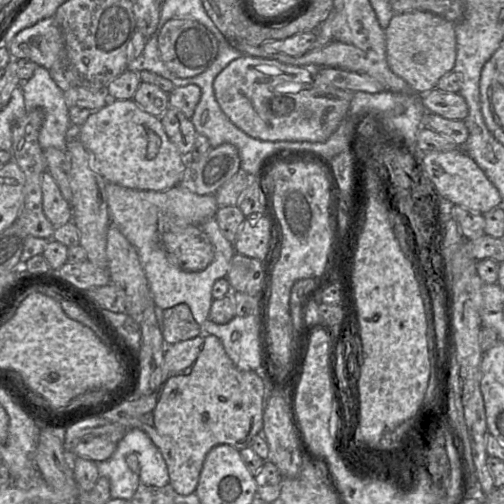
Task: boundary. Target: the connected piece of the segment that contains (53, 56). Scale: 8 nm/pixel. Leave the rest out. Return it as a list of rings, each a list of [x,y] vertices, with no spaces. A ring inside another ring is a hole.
[[[54,17],[18,32],[9,44],[13,59],[28,59],[46,69],[63,55],[64,39]]]

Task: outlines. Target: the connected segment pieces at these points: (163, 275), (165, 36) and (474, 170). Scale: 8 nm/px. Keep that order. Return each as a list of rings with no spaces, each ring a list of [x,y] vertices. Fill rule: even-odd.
[[[107,181],[105,190],[110,223],[113,223],[136,249],[154,304],[163,310],[177,304],[187,304],[195,321],[202,325],[209,318],[210,307],[213,301],[212,287],[216,280],[227,276],[231,260],[236,253],[233,243],[229,242],[224,237],[215,219],[216,212],[219,208],[215,196],[198,195],[179,185],[165,191],[151,191],[134,190]],[[160,215],[174,215],[189,224],[200,225],[214,247],[214,259],[204,270],[199,272],[187,272],[180,269],[169,259],[165,249],[160,243],[158,233],[158,219]]]
[[[171,19],[158,36],[158,50],[164,65],[179,78],[201,74],[213,62],[218,52],[218,41],[202,24],[192,19]]]
[[[461,150],[419,153],[423,171],[436,192],[450,204],[484,214],[500,206],[501,196],[473,159]]]

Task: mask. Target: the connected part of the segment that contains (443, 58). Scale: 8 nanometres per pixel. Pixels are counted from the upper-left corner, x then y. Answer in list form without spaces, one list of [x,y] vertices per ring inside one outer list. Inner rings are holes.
[[[427,11],[395,14],[385,30],[386,57],[390,69],[416,92],[428,93],[441,77],[453,71],[456,60],[454,24]]]

